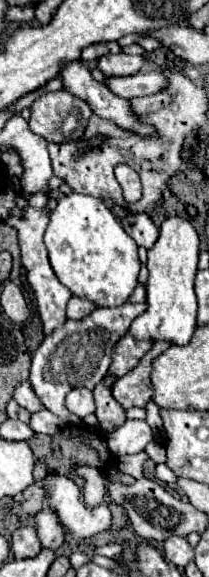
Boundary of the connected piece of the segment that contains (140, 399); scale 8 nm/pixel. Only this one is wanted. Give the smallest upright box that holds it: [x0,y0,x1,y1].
[113,341,169,409]

